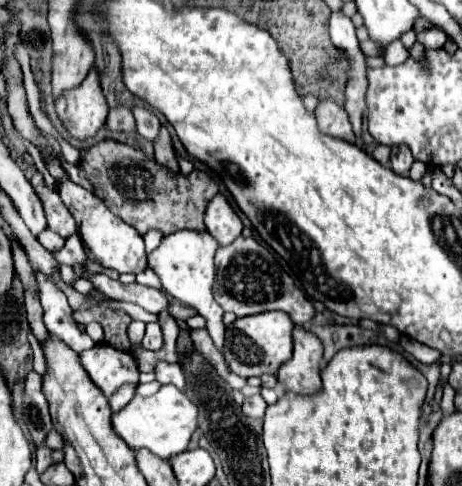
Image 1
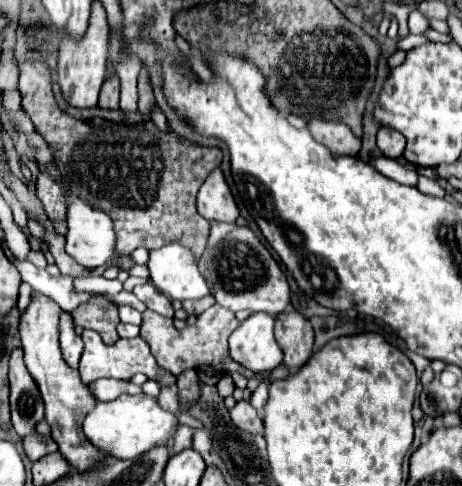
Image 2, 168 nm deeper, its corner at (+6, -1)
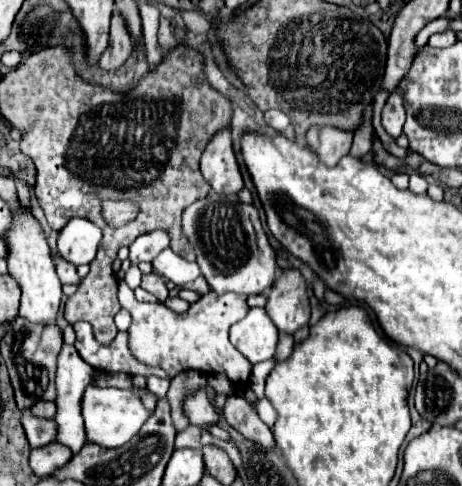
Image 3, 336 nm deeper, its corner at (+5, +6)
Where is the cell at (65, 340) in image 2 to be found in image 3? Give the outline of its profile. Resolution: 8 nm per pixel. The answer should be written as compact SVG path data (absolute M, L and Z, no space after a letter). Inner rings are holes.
M63 344L61 352L59 352L59 364L57 364L57 414L55 414L55 422L57 422L57 442L69 446L73 450L73 454L77 454L81 450L81 446L85 444L85 428L83 428L83 416L81 416L81 398L85 388L89 386L93 376L93 368L89 364L85 364L85 360L81 360L79 352L75 350L75 346Z

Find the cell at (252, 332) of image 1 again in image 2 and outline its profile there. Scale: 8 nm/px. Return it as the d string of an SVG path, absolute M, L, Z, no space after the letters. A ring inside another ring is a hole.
M254 313L230 335L230 355L250 371L272 371L282 363L282 351L274 339L274 317Z

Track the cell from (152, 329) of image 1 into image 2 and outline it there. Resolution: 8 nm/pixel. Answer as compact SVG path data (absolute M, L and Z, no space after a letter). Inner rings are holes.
M120 305L118 309L120 309L120 321L134 323L134 325L140 323L140 313L136 309L132 309L130 305Z

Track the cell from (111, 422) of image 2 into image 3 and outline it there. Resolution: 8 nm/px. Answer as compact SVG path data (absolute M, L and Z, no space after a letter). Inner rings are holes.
M87 386L83 394L83 420L85 420L87 440L93 444L105 448L119 448L139 434L141 426L149 420L149 416L151 412L143 406L141 398L135 396L131 390Z

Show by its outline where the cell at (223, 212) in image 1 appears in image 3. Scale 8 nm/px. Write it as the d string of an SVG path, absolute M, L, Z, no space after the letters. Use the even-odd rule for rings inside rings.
M219 132L201 156L201 172L217 194L239 194L243 190L243 178L233 154L231 132Z

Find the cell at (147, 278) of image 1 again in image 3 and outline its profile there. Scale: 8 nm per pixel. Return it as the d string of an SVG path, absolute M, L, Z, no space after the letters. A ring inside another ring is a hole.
M124 280L118 284L121 306L131 312L133 324L129 328L129 348L137 360L163 368L171 378L183 370L199 372L225 372L233 382L249 382L251 362L229 342L231 324L243 320L249 312L247 296L227 292L223 296L213 290L201 296L185 314L169 310L163 302L143 304L137 302L133 290Z

